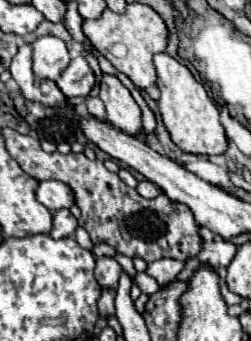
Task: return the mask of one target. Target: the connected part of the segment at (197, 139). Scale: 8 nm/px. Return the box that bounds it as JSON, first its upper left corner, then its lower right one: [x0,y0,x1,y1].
[154,53,228,155]

